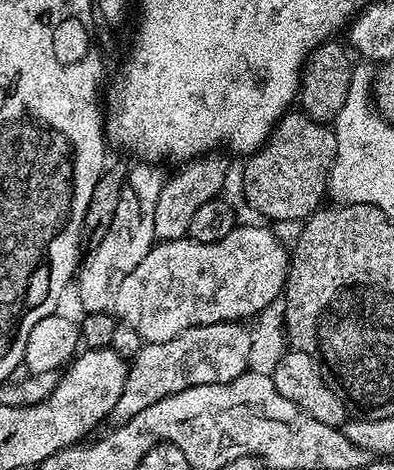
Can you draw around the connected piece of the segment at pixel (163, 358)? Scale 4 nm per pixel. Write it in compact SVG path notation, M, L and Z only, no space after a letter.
M238 322L229 325L234 335L234 349L218 349L218 339L221 338L221 327L214 326L211 332L203 336L183 334L176 340L169 340L163 344L146 344L142 346L128 368L126 385L120 398L114 406L113 419L118 422L131 420L136 414L148 410L156 402L168 398L185 388L197 384L227 384L247 371L250 363L250 337L251 333L242 329Z

